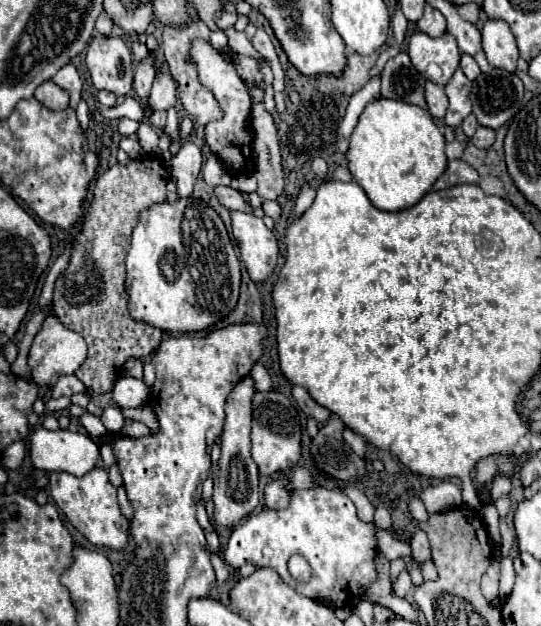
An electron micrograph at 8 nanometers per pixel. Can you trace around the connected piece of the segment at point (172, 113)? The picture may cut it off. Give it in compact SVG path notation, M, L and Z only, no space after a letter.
M168 109L168 123L166 123L164 131L172 137L172 141L176 141L176 137L178 137L178 111L176 109Z

